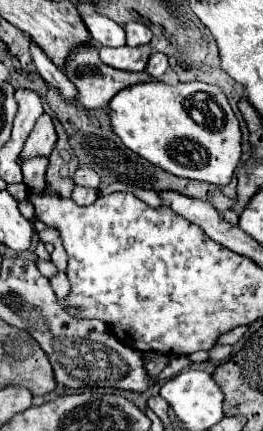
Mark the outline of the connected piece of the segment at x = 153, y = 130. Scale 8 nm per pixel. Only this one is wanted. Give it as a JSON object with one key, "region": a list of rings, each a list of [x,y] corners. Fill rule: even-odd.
{"region":[[[158,80],[136,84],[114,96],[108,116],[114,132],[132,152],[174,176],[226,186],[240,162],[240,126],[228,96],[218,86],[204,82],[180,82],[168,86]],[[192,110],[210,120],[210,130],[190,118]]]}

